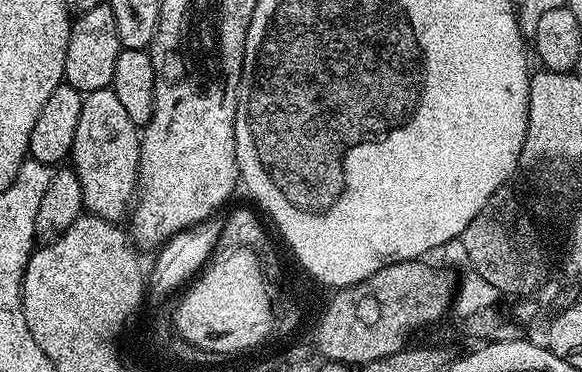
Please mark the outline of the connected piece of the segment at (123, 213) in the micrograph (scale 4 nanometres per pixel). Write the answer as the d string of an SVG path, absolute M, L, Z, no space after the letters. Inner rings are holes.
M95 90L83 95L82 116L78 116L78 132L74 132L74 144L70 155L71 169L78 176L78 184L82 184L82 200L87 213L96 214L107 222L123 223L129 217L138 189L140 177L140 136L141 131L130 120L126 108L114 96L114 92Z

